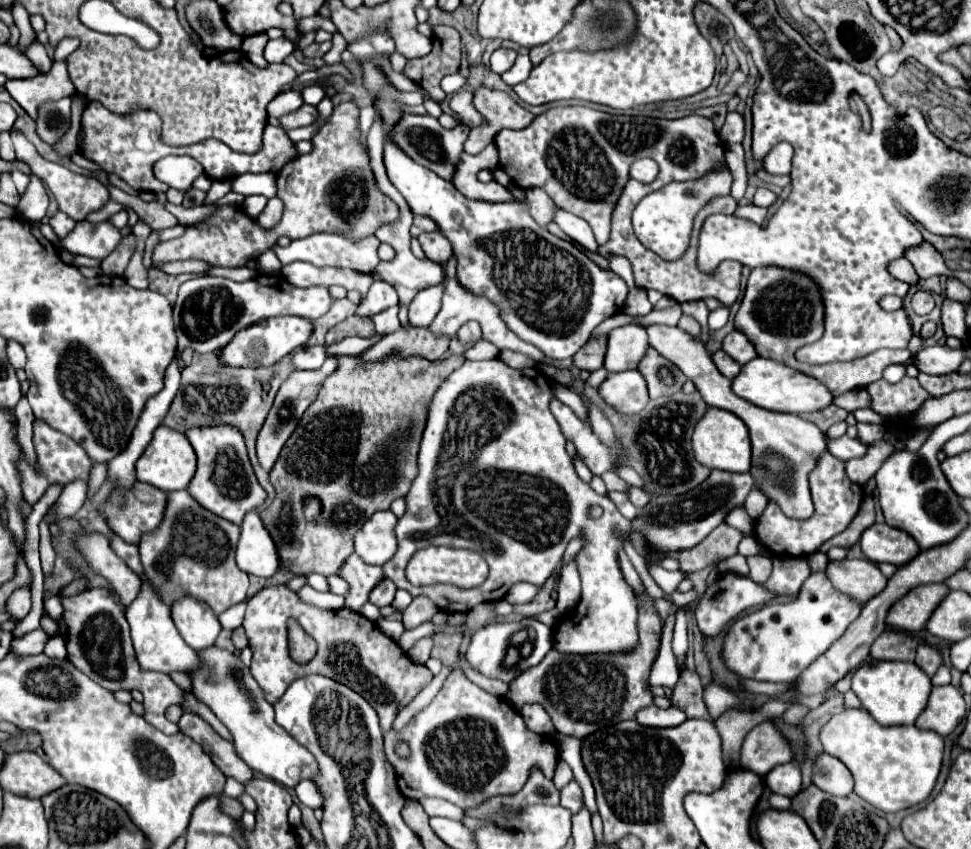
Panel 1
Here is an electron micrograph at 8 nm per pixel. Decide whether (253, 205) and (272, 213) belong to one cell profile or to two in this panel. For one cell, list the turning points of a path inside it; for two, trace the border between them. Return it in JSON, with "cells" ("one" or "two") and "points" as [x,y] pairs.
{"cells":"two","points":[[257,219],[257,217],[262,213],[262,211],[266,207],[269,199]]}

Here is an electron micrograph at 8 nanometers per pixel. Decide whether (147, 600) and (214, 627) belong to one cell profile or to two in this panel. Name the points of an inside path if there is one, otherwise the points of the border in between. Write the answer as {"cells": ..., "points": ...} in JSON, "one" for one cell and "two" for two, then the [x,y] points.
{"cells":"two","points":[[169,605],[172,620],[178,629],[179,635],[190,648],[197,651]]}

